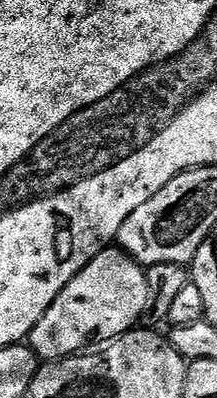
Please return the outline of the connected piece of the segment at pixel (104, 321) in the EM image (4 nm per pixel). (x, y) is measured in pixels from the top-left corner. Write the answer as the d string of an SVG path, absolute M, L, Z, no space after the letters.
M106 250L85 267L64 290L57 295L55 302L39 318L32 332L27 337L27 343L33 353L42 361L65 360L69 356L84 353L90 347L92 340L112 342L126 332L132 332L138 327L143 306L147 306L147 278L146 269L138 264L133 257L120 250Z

